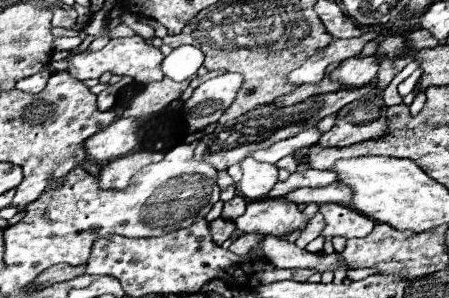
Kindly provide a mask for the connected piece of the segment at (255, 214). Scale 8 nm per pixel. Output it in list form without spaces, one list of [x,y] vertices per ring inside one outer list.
[[[255,200],[247,204],[243,216],[235,220],[237,228],[243,232],[289,236],[293,232],[303,232],[307,228],[307,216],[285,200]]]

